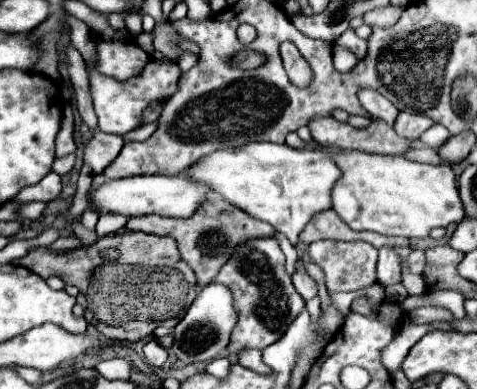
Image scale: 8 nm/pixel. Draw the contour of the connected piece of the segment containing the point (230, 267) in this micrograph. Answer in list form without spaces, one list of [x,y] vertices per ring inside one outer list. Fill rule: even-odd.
[[[275,237],[249,239],[243,245],[237,245],[215,281],[231,289],[239,311],[239,323],[235,325],[229,343],[231,353],[239,353],[241,349],[265,349],[269,343],[275,343],[305,307],[291,277],[285,273],[285,255]]]

